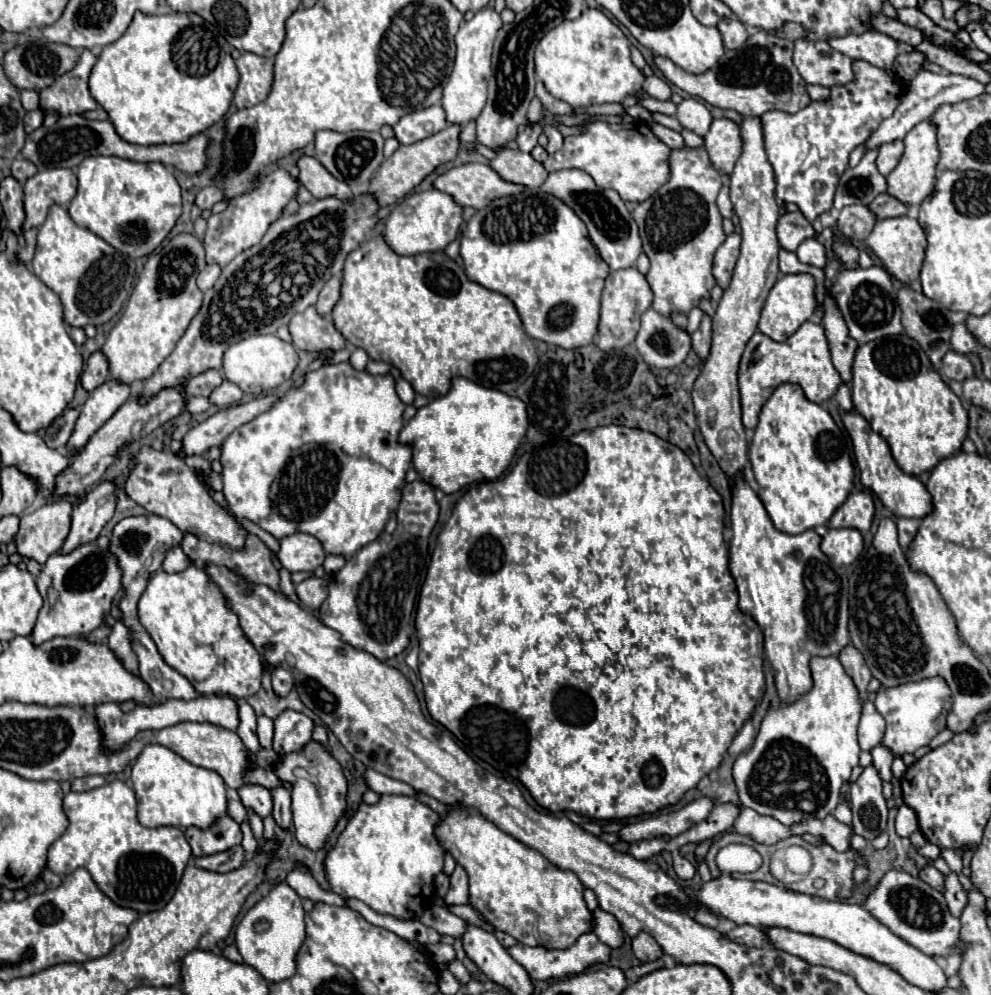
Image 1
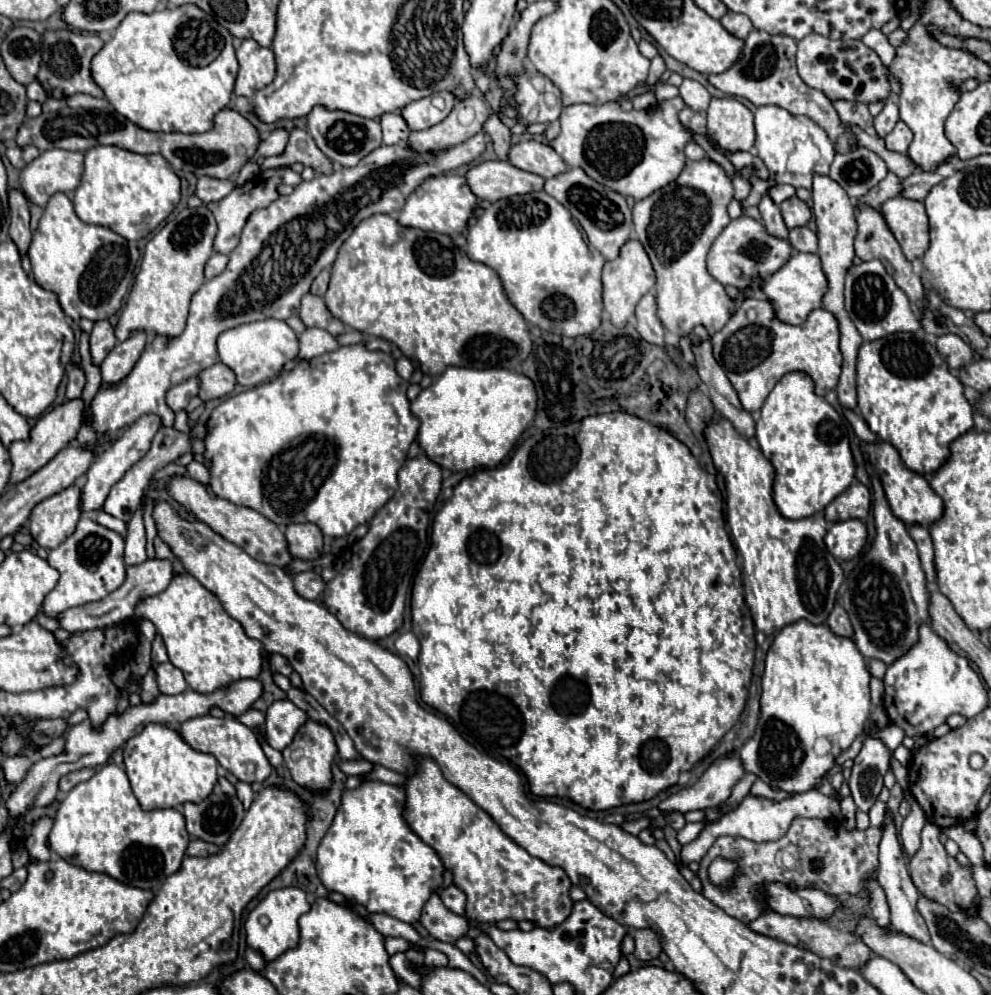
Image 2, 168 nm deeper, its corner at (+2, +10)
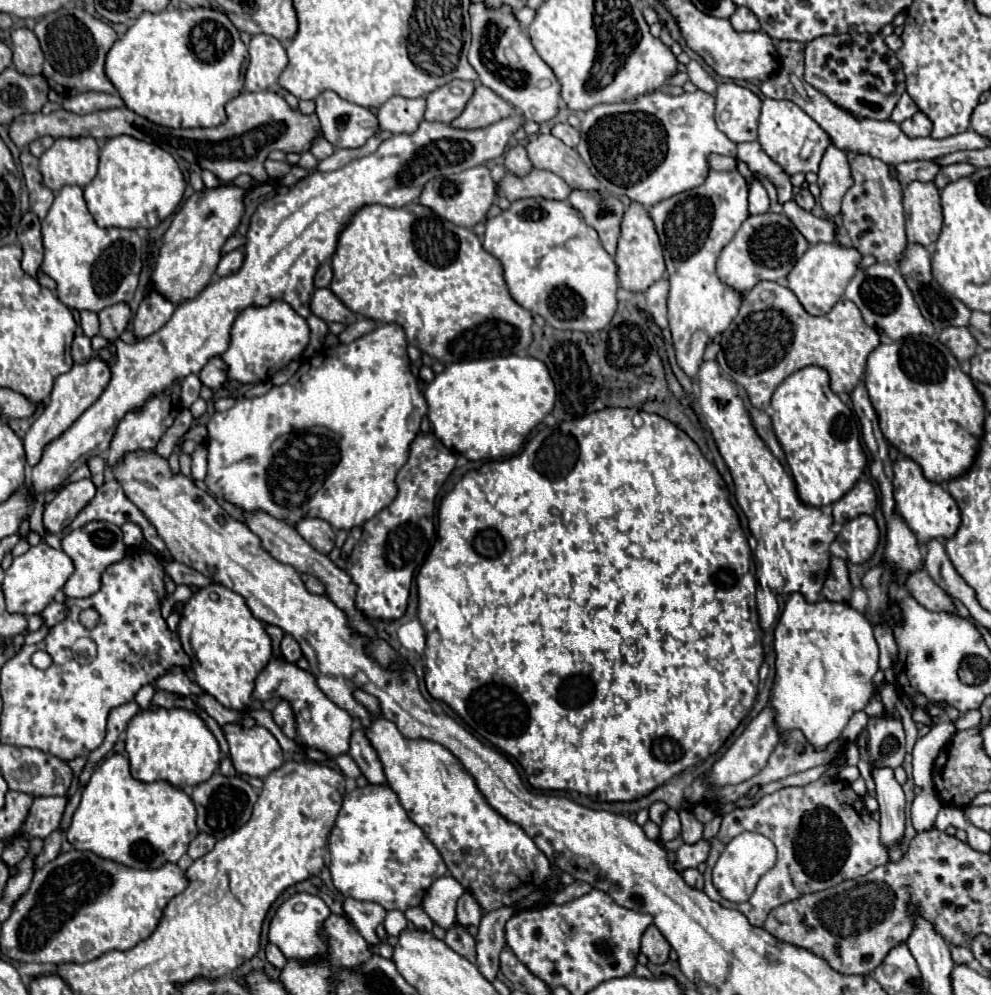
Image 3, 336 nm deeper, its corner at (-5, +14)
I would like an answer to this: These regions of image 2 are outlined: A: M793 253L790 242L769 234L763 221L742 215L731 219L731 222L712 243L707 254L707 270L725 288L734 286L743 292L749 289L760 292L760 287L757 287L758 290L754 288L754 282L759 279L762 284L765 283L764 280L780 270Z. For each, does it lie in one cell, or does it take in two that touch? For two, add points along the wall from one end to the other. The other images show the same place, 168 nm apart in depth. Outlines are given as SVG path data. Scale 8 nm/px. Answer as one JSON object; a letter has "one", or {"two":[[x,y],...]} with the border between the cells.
{"A":"one"}

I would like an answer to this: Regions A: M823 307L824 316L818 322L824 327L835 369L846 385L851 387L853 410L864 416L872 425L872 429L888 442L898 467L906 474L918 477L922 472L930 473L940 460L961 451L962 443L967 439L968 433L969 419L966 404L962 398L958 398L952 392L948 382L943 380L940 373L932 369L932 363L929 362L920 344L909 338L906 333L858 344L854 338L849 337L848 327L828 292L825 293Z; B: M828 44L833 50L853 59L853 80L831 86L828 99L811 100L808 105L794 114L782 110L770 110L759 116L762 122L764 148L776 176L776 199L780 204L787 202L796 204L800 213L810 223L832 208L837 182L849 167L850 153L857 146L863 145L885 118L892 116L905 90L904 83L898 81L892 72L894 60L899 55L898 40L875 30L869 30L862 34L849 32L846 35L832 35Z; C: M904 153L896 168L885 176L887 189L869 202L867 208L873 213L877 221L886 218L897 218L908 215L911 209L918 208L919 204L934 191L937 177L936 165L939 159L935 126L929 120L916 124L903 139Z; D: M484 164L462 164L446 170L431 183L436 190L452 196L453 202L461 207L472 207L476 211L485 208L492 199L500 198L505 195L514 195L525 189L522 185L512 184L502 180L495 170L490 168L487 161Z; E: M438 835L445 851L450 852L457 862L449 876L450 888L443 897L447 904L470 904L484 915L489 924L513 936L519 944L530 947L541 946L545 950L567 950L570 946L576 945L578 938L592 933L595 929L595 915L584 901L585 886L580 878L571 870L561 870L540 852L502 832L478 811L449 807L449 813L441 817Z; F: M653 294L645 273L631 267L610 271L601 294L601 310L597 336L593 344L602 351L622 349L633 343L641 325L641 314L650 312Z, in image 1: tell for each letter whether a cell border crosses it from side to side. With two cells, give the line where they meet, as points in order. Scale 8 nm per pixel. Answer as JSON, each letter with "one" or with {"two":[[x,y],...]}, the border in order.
{"A":{"two":[[859,344],[851,363],[850,384]]},"B":{"two":[[853,59],[863,59],[883,69],[891,70]]},"C":{"two":[[884,193],[889,193],[910,209]]},"D":"one","E":{"two":[[457,862],[467,874],[469,903]]},"F":"one"}

